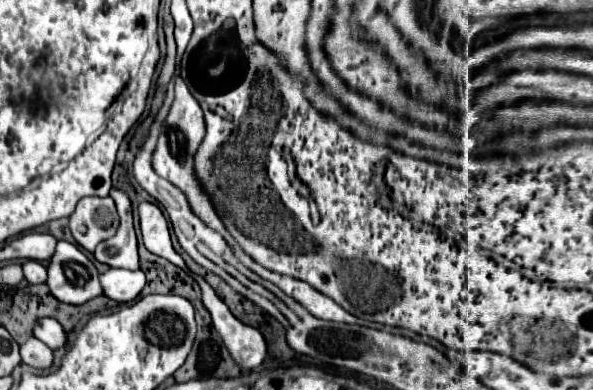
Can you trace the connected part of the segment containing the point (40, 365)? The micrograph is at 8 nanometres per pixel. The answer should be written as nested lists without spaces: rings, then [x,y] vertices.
[[[30,337],[24,345],[20,345],[20,355],[22,355],[22,363],[40,371],[50,369],[54,363],[52,349],[36,337]]]

